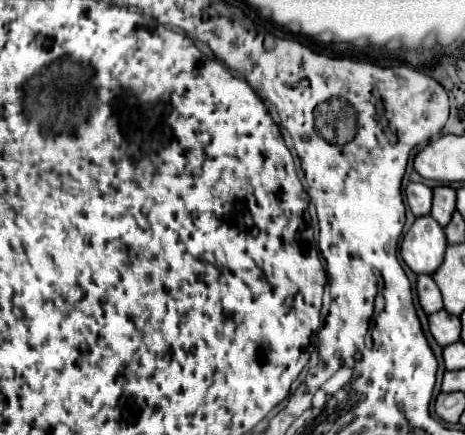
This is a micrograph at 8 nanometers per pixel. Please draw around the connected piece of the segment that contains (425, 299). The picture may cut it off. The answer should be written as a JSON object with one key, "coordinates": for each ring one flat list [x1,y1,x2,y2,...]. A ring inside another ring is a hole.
{"coordinates":[[423,274,417,278,417,294,419,294,419,302,427,314,439,312,443,308,443,296,431,276]]}

